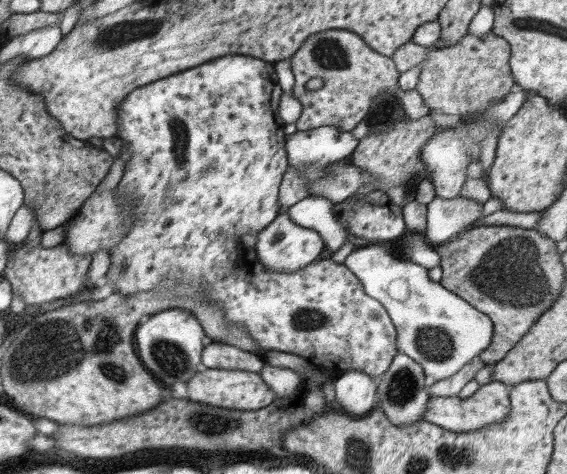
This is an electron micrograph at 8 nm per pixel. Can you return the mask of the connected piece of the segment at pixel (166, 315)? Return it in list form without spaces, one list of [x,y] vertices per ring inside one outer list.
[[[168,308],[150,316],[146,323],[138,325],[135,335],[135,350],[143,365],[164,384],[186,382],[198,372],[201,354],[208,337],[194,313],[177,308]]]

